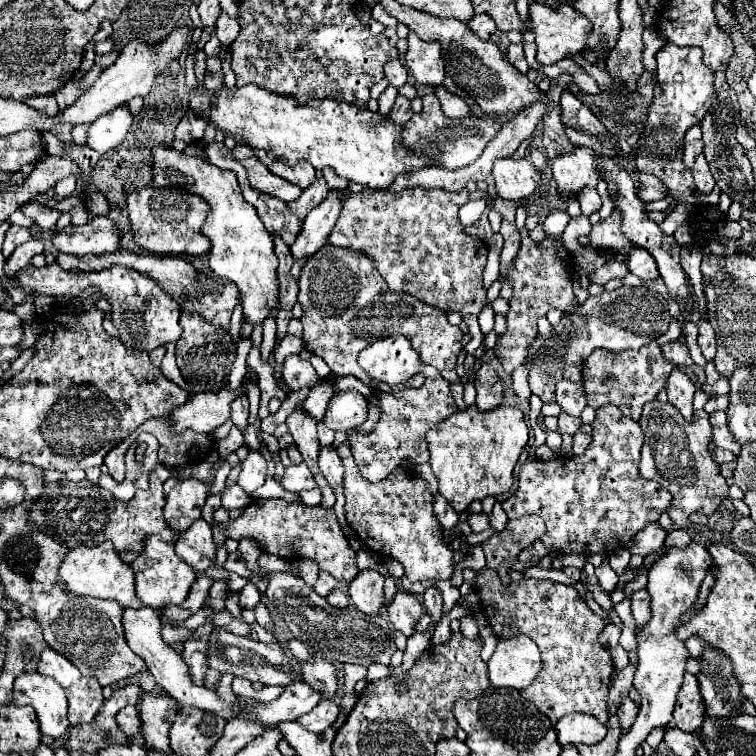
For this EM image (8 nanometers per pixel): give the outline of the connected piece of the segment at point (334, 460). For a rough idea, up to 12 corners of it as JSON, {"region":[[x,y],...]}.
{"region":[[324,447],[318,467],[328,485],[342,487],[344,467],[334,447]]}

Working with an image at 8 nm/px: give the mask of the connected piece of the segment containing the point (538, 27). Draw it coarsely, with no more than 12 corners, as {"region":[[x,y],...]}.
{"region":[[530,3],[536,59],[580,53],[590,21],[568,5]]}

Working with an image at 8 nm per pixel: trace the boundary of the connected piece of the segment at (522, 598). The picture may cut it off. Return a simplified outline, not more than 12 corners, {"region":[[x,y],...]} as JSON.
{"region":[[476,575],[500,639],[526,635],[542,671],[520,695],[554,725],[606,725],[604,621],[572,585]]}

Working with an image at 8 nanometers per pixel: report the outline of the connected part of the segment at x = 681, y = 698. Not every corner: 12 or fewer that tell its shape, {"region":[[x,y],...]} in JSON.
{"region":[[692,673],[684,675],[674,725],[694,733],[702,725],[702,695]]}

